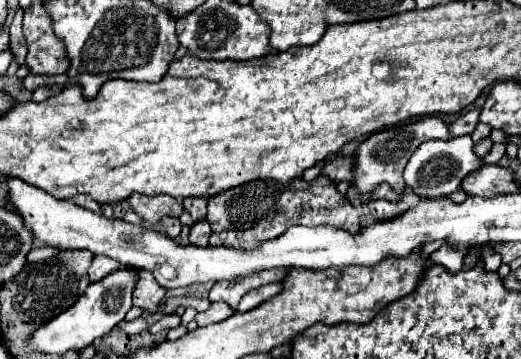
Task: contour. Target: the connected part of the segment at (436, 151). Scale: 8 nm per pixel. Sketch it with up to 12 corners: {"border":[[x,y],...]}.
{"border":[[470,136],[428,140],[404,180],[422,198],[442,198],[482,166]]}

